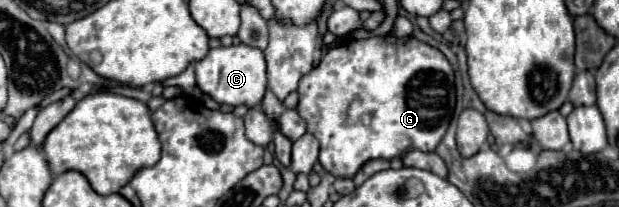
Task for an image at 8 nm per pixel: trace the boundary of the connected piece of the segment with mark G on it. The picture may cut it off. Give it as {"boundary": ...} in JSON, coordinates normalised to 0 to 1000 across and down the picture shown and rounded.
{"boundary":[[[601,179],[536,227],[514,324],[485,382],[481,546],[517,681],[517,787],[540,855],[572,855],[598,768],[649,758],[659,720],[701,729],[733,546],[733,343],[721,275],[669,179]]]}

